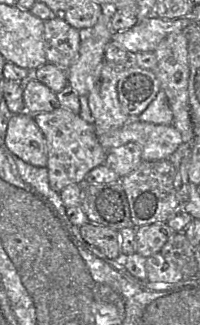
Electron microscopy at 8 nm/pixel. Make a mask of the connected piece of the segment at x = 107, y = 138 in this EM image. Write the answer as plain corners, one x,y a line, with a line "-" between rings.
137,118
131,119
118,129
110,130
98,135
98,141
106,152
120,147
128,142
138,143
142,148
142,161
167,160
170,155
183,143
181,133
174,127
173,124
158,125
143,122

